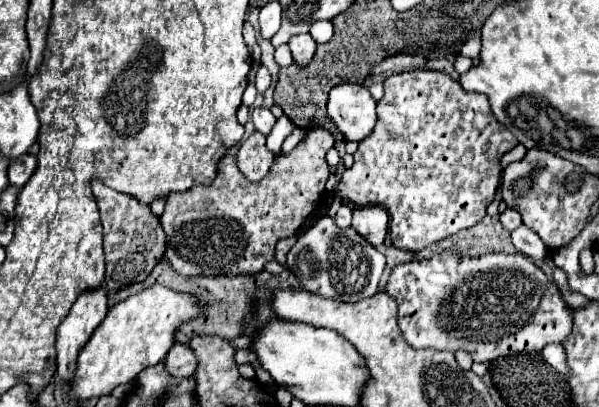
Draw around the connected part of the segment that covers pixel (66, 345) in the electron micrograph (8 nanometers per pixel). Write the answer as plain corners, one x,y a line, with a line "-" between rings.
104,285
98,289
88,291
86,295
80,295
76,303
72,305
66,319
58,325
56,331
56,351
58,351
58,375
66,379
66,383
72,379
72,373
76,369
76,357
86,345
86,341
92,337
94,329
102,323
102,319
108,313
108,297

